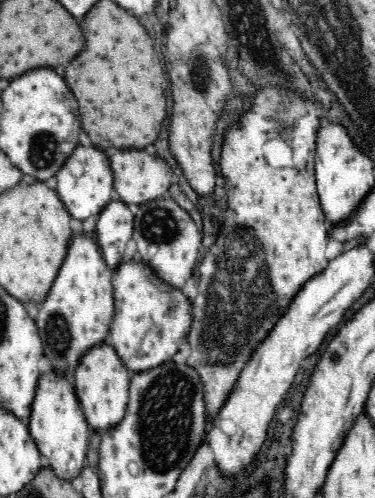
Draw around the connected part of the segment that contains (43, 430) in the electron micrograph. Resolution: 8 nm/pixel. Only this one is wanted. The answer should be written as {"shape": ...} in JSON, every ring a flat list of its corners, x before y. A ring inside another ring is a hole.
{"shape":[[50,370,42,374,31,406,28,431,45,465,66,481,73,480,86,466,91,430,82,412,82,405,75,394,75,388,60,372]]}

